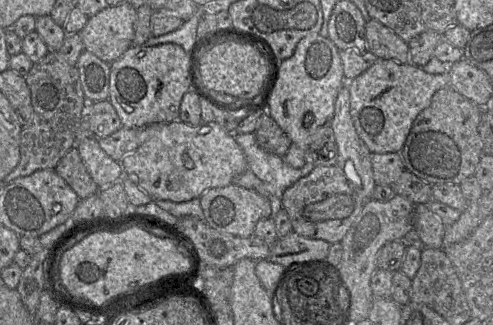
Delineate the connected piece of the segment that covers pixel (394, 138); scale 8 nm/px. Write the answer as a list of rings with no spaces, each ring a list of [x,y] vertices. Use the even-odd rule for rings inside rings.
[[[377,59],[366,71],[347,82],[350,93],[350,114],[358,136],[372,154],[400,153],[416,117],[426,109],[441,88],[450,85],[448,72],[429,74],[412,63]]]

